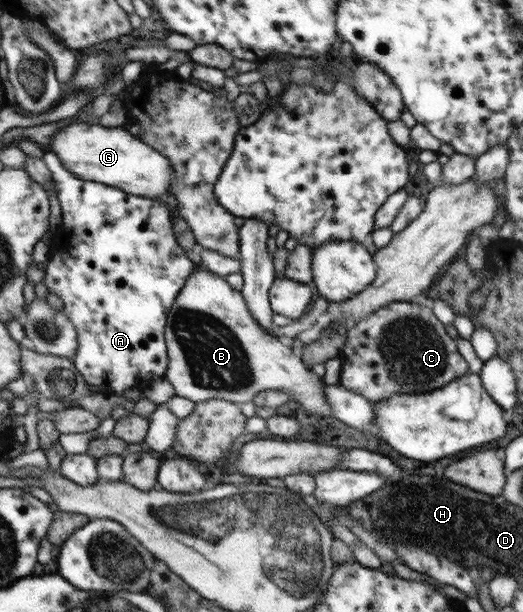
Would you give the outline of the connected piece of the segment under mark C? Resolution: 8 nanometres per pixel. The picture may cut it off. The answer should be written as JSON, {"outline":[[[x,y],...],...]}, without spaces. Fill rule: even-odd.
{"outline":[[[393,302],[361,319],[345,333],[345,345],[337,355],[341,358],[339,383],[347,390],[366,397],[371,403],[389,399],[396,393],[424,393],[439,389],[467,373],[467,363],[457,353],[455,341],[429,307],[414,302]]]}

